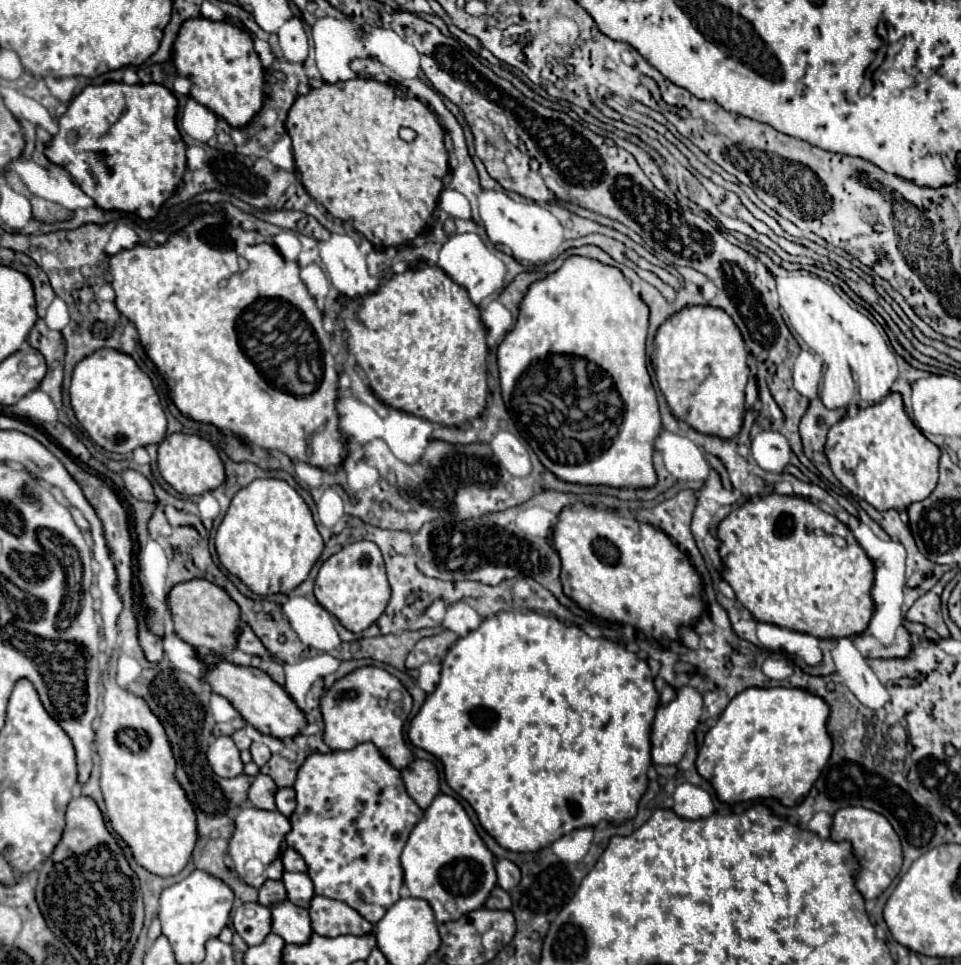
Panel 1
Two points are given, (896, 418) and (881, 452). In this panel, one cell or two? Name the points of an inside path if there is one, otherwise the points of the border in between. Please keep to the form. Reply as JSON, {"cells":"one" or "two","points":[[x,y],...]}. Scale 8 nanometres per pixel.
{"cells":"one","points":[[889,435]]}

